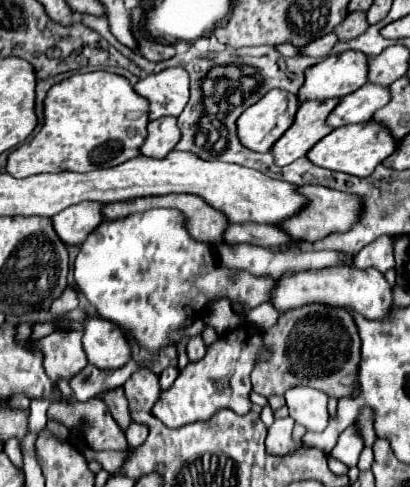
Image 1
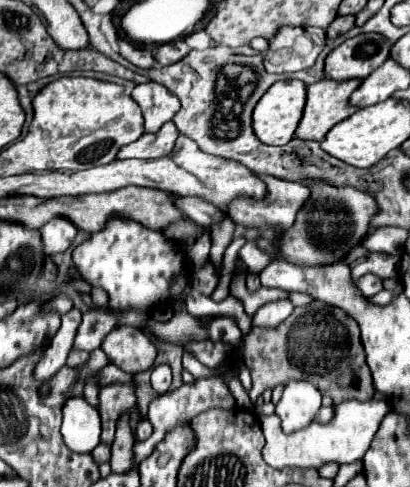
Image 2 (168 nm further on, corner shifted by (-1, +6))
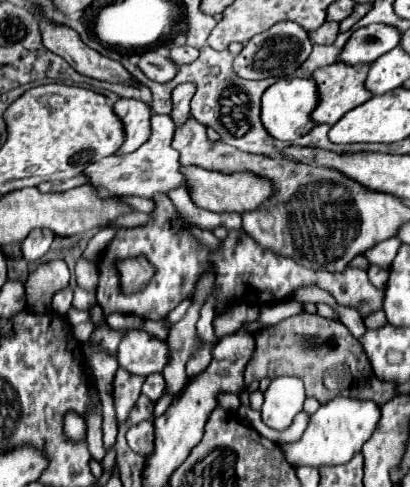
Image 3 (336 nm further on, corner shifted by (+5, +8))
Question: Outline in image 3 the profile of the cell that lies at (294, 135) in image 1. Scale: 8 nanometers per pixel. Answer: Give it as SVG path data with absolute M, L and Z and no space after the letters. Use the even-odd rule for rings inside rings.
M335 62L313 72L313 80L319 86L319 108L313 112L317 124L335 124L351 108L367 102L371 92L365 88L369 64L345 64Z

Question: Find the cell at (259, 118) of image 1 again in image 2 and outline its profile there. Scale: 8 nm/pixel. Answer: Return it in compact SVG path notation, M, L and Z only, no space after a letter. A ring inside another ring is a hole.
M301 80L275 82L257 102L251 126L255 136L269 146L287 144L303 116L305 84Z

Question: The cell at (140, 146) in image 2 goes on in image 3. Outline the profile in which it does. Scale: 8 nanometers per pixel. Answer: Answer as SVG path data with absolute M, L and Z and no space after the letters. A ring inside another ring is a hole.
M153 114L151 116L151 136L145 144L141 144L135 152L125 156L107 156L105 160L89 164L83 174L93 184L97 196L143 196L151 198L153 194L167 194L171 188L183 184L183 176L179 172L179 152L171 146L175 122L171 116Z

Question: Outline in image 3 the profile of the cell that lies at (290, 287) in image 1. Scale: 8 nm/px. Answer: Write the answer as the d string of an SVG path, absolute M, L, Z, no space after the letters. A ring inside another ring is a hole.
M371 266L369 268L369 280L373 286L377 288L383 288L385 286L385 280L389 276L389 270L387 268L381 268L381 266Z

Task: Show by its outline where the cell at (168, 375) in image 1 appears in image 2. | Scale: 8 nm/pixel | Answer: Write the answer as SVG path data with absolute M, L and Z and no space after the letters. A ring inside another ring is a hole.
M159 364L151 372L151 386L155 388L157 394L163 394L171 386L171 368L167 364Z

